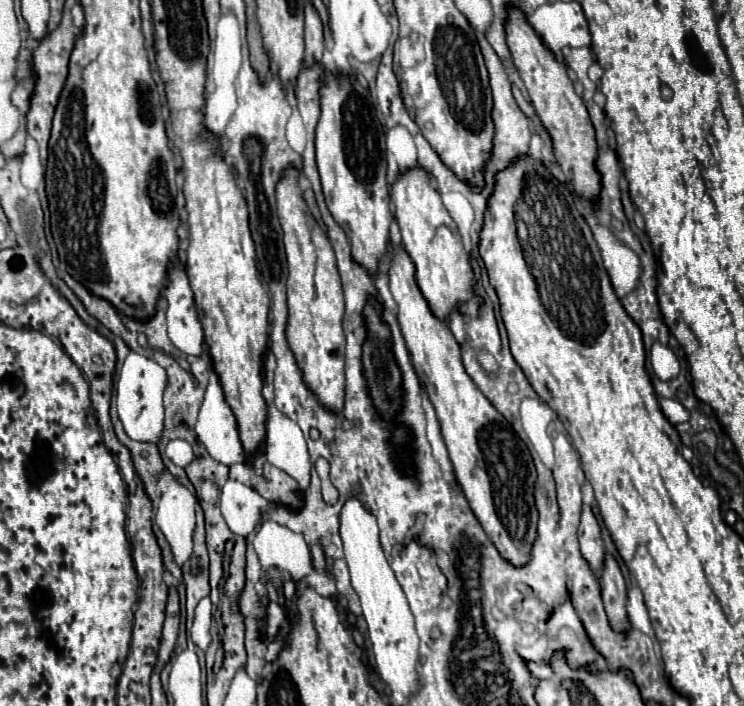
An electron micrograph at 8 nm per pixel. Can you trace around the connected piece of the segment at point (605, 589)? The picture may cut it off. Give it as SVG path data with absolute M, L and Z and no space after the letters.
M605 555L599 581L601 581L603 605L605 605L611 627L615 631L629 629L629 619L627 619L627 611L625 611L625 601L627 601L625 579L623 579L621 569L613 555Z

